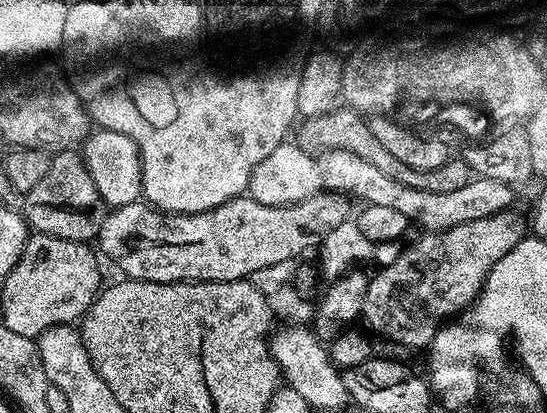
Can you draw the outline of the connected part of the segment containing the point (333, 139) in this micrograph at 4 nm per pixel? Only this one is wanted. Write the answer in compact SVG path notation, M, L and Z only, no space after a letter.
M337 107L322 115L305 117L299 122L295 133L295 144L306 150L307 153L319 155L328 153L331 149L345 149L351 153L357 153L359 157L370 155L370 159L374 163L374 167L378 167L378 171L386 171L386 175L390 175L390 179L398 179L398 183L406 183L406 187L414 187L417 191L434 191L436 195L439 195L445 191L458 191L459 188L466 187L466 183L470 183L474 179L472 168L468 166L467 160L463 156L453 156L446 163L442 163L442 167L438 167L434 171L417 171L414 167L409 167L407 163L401 163L395 155L390 155L390 151L386 151L386 147L382 147L382 143L378 143L378 139L374 139L371 124L355 109Z

